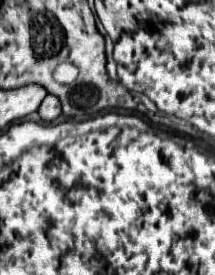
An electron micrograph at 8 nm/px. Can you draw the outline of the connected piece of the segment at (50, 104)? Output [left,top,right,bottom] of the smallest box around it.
[38,94,62,122]

